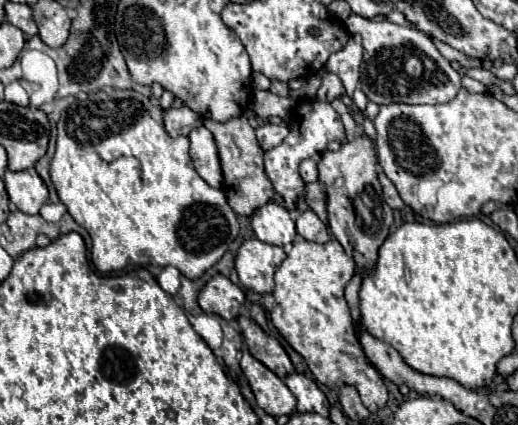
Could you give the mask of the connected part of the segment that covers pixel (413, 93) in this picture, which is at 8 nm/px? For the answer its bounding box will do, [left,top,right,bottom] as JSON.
[354,17,462,105]

